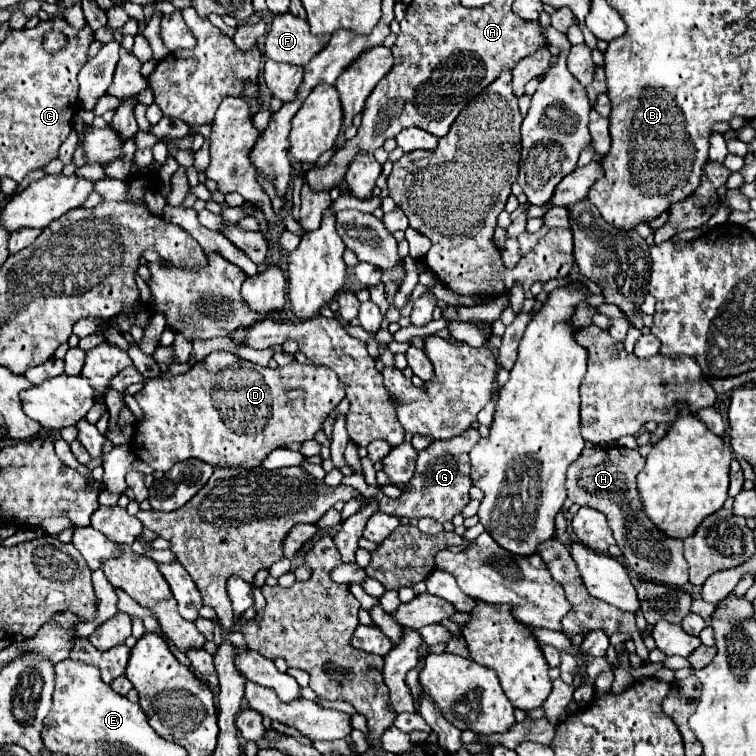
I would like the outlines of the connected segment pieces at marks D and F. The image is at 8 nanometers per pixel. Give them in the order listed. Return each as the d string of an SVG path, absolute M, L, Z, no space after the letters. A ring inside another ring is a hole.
M213 351L203 361L193 365L185 375L171 379L161 379L161 377L147 379L145 387L137 391L133 397L145 415L141 423L135 425L135 437L131 449L143 463L151 465L155 471L165 473L177 461L185 461L189 457L201 459L213 467L251 469L259 467L263 459L279 447L287 447L295 441L303 443L307 439L313 439L323 419L345 397L345 387L329 367L313 367L292 361L285 367L269 369L243 361L233 353ZM295 387L303 387L305 397L289 399L287 391Z
M283 13L273 17L267 29L265 55L277 63L305 65L325 43L329 43L329 35L311 35L305 19Z

